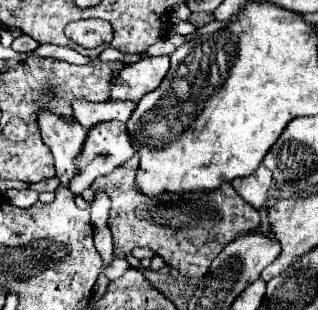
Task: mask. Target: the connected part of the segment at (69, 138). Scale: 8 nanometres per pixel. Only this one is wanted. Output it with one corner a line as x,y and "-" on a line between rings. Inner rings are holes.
40,114
40,132
44,144
52,150
56,178
62,186
68,186
80,172
74,158
82,152
86,140
84,128
78,122
60,122
56,114

